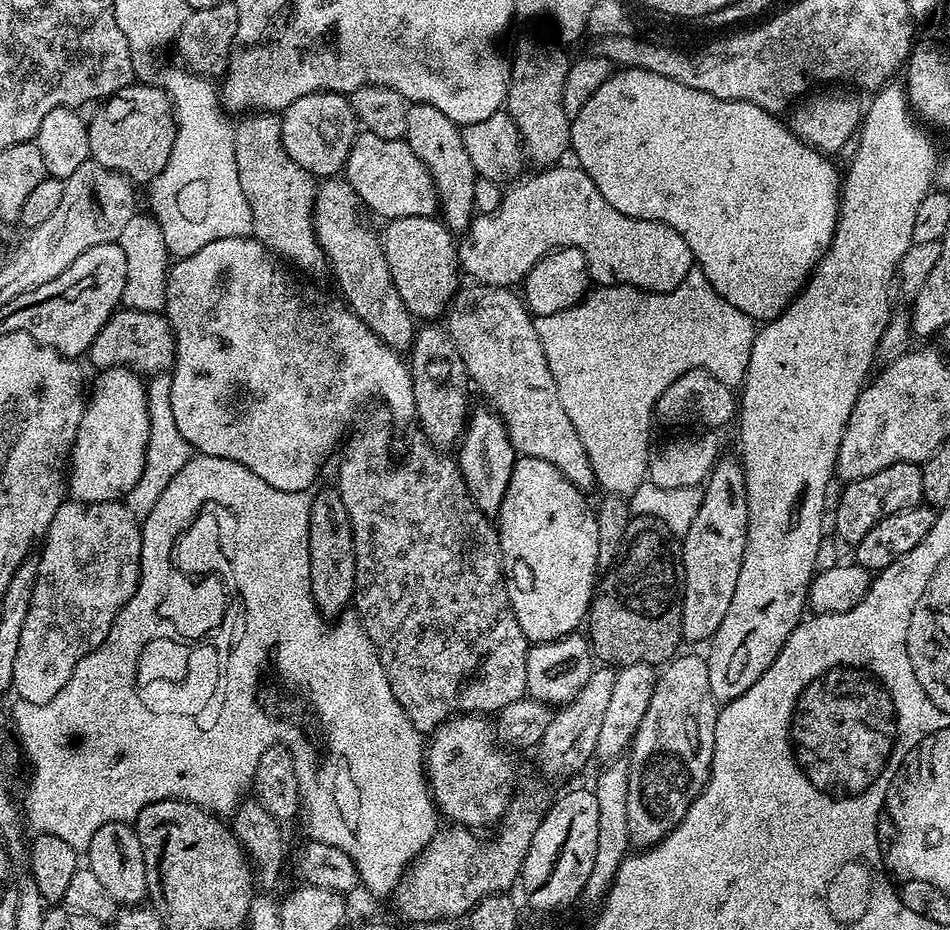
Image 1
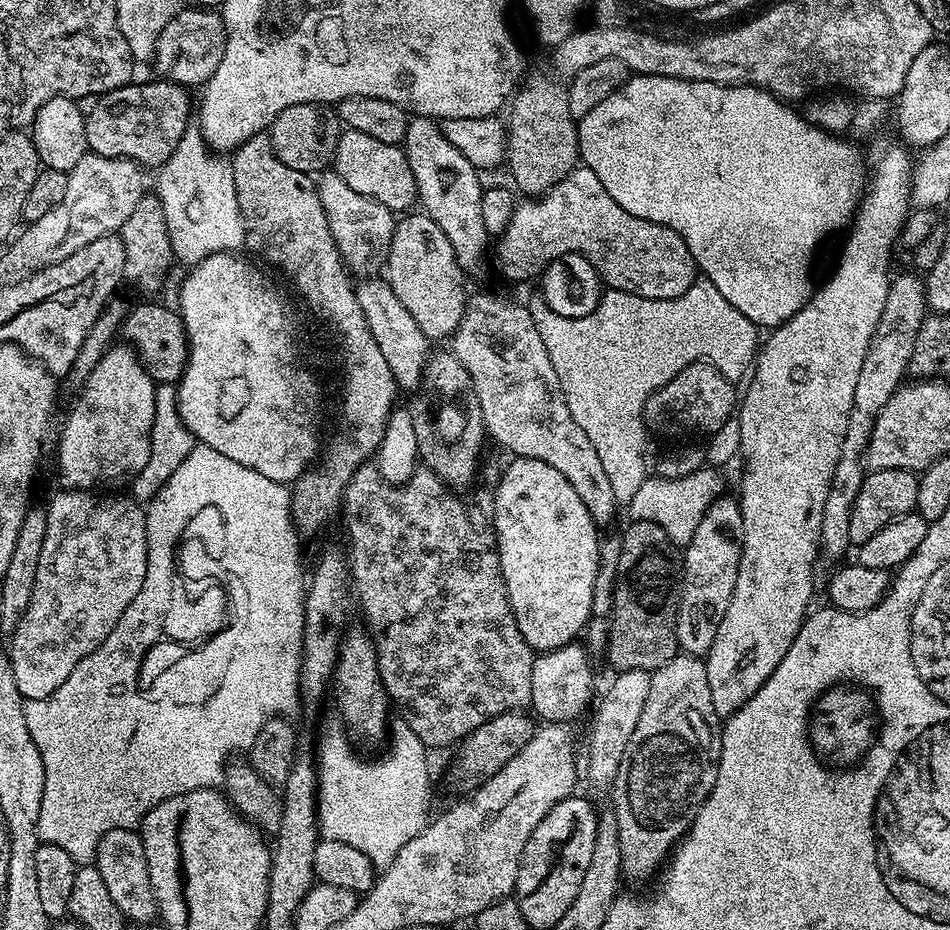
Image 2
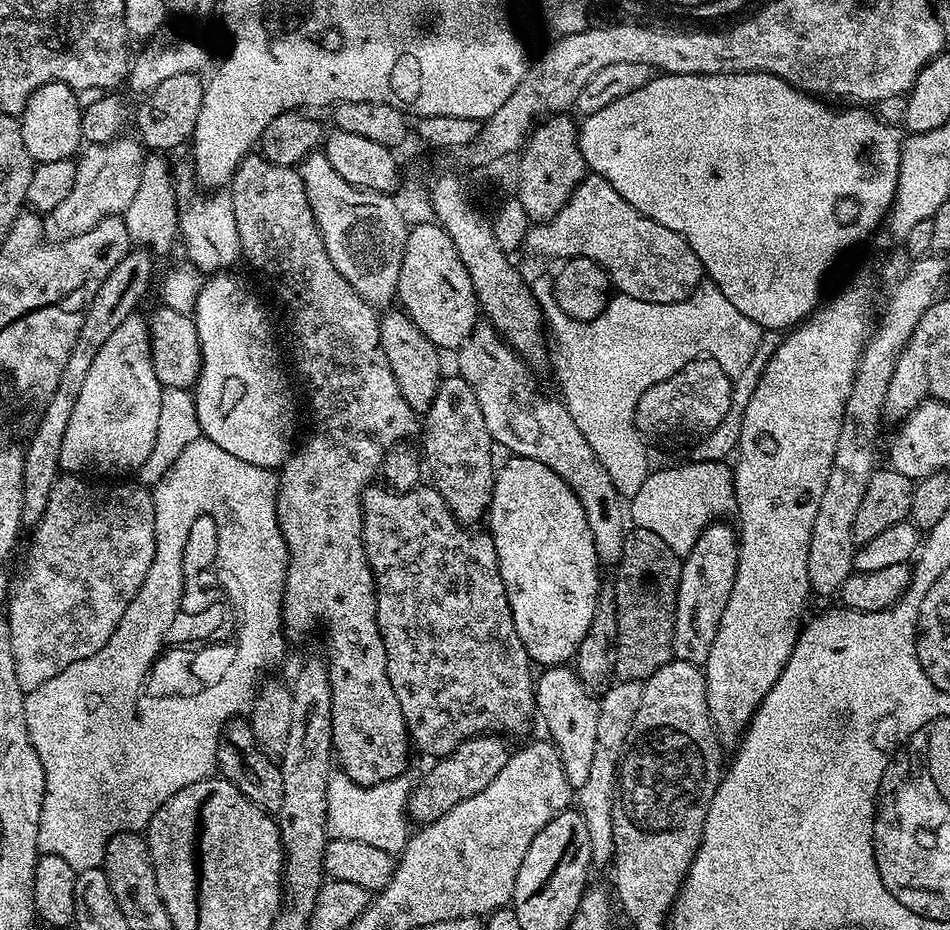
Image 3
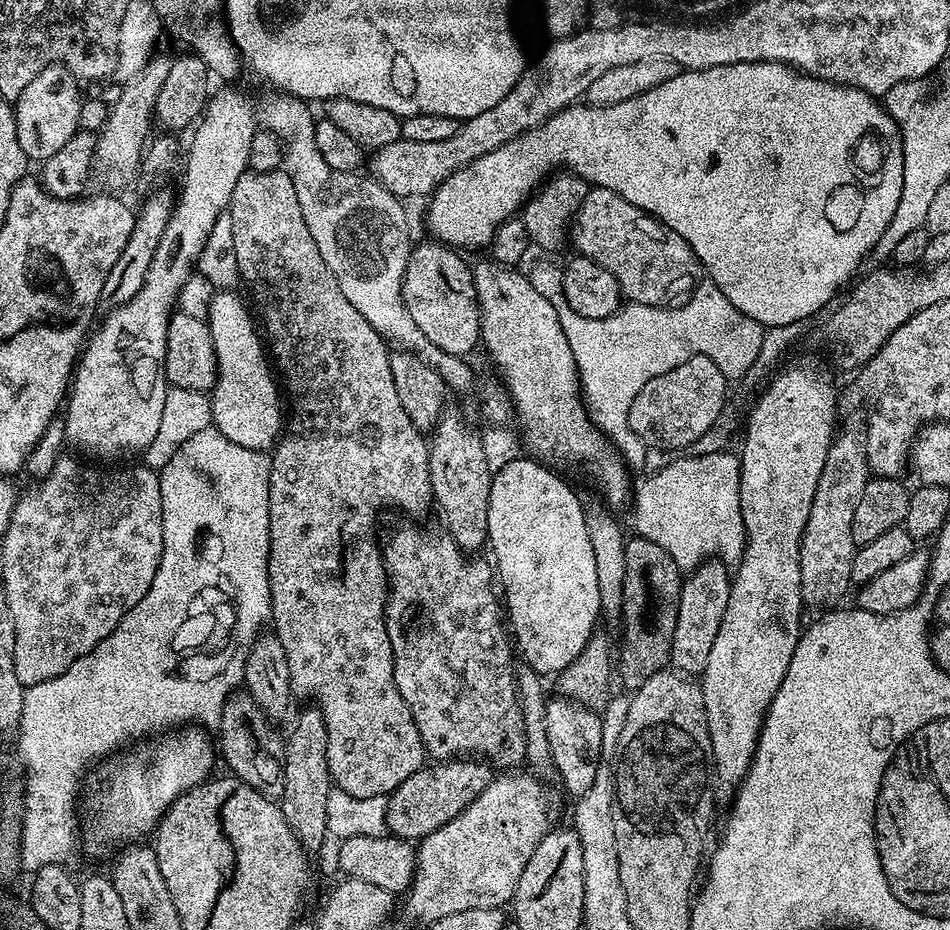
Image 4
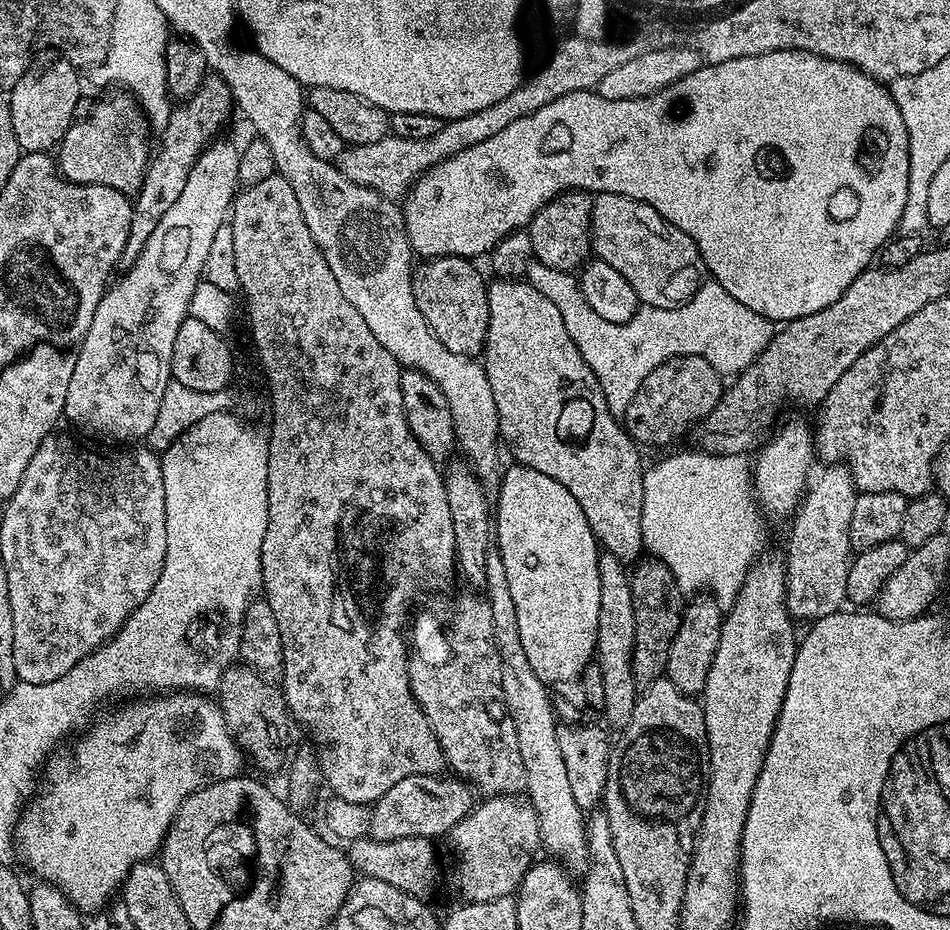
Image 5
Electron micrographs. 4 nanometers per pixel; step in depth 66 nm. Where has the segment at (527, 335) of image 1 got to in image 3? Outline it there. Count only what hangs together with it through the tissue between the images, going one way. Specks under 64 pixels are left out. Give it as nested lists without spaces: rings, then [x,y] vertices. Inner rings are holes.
[[[487,322],[477,323],[476,329],[469,336],[467,342],[458,350],[460,356],[459,375],[463,376],[466,382],[474,390],[474,395],[478,397],[478,407],[482,410],[482,418],[486,418],[486,430],[490,430],[490,438],[497,445],[500,444],[514,456],[522,458],[534,458],[534,462],[542,462],[542,466],[550,466],[554,474],[558,474],[570,486],[570,490],[582,502],[582,510],[586,514],[586,526],[590,526],[590,534],[594,538],[594,550],[596,559],[601,565],[619,565],[624,549],[624,537],[626,527],[626,508],[622,503],[619,490],[610,482],[610,474],[606,474],[606,466],[598,462],[598,454],[590,450],[590,442],[578,430],[574,418],[568,413],[564,406],[563,399],[555,395],[547,396],[542,389],[536,385],[536,376],[531,372],[529,361],[512,351],[512,347],[503,340],[500,333]]]

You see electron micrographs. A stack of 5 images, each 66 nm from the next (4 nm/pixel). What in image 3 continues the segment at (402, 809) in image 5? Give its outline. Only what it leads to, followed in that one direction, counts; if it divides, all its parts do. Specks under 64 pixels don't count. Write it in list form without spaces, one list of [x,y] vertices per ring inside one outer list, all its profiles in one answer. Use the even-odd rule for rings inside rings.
[[[485,734],[483,736],[470,736],[463,740],[449,756],[439,757],[436,764],[418,783],[408,795],[408,814],[417,825],[423,826],[442,818],[458,802],[466,802],[466,798],[474,798],[478,790],[486,790],[498,774],[502,774],[502,766],[506,766],[510,755],[509,741],[500,734]]]

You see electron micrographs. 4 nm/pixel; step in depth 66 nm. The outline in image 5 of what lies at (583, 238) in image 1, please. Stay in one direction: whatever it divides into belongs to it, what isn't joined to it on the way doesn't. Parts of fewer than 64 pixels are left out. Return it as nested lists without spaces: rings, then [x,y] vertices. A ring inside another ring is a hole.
[[[601,192],[593,199],[592,252],[602,262],[610,262],[634,286],[641,305],[649,308],[676,308],[685,304],[706,279],[702,254],[694,246],[694,238],[666,222],[654,206],[622,194]]]

